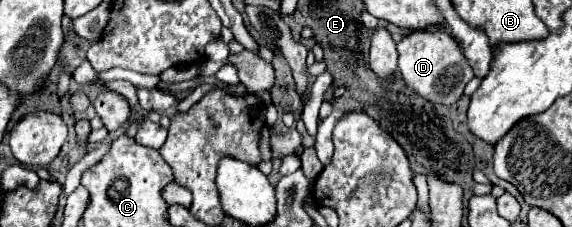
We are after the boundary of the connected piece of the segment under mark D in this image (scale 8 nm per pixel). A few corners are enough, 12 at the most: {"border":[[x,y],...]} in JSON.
{"border":[[410,32],[398,72],[420,98],[452,106],[472,68],[450,34]]}

